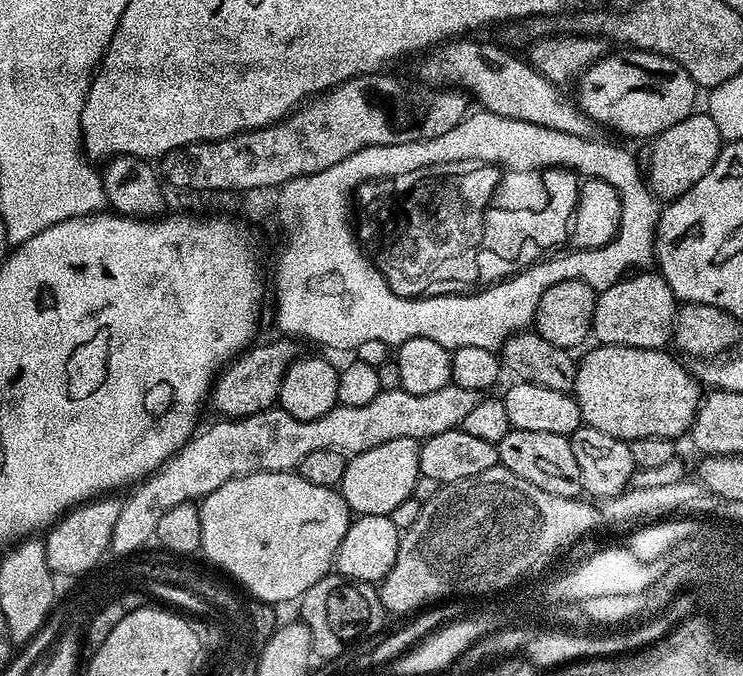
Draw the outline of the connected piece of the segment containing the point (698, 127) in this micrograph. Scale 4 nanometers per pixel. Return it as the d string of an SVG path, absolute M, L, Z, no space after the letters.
M696 110L682 118L682 122L674 122L674 126L661 132L651 144L652 161L648 168L646 164L646 183L657 201L671 202L686 194L694 182L702 182L702 178L706 178L720 153L722 137L714 118L707 111Z

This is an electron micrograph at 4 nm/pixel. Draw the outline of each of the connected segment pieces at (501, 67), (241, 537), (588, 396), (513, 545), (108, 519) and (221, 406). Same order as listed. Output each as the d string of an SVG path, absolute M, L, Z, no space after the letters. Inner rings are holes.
M456 38L429 51L423 57L424 65L420 68L421 74L429 80L425 81L432 86L459 86L467 90L474 100L476 95L480 103L477 105L485 112L509 116L512 120L525 120L534 126L574 134L584 140L593 139L597 135L596 121L583 112L569 93L569 97L564 93L565 89L561 85L546 79L527 59L520 57L519 60L492 44L479 44L472 39L476 38Z
M259 472L253 476L239 476L237 480L226 482L218 490L214 490L208 496L203 497L199 505L200 521L202 522L202 552L208 555L214 563L220 568L225 568L236 580L241 580L250 591L253 592L255 599L271 606L279 606L283 600L299 601L314 582L318 582L323 576L329 575L333 571L336 551L346 534L350 523L350 509L344 497L340 495L336 488L327 488L326 486L314 486L306 482L299 474L292 472Z
M600 344L576 365L576 391L581 421L602 434L614 434L619 440L633 441L638 438L680 438L687 433L696 419L702 403L702 385L687 367L675 364L667 351L658 348L627 348L617 344Z
M499 466L482 470L482 474L443 485L438 494L434 494L434 498L421 503L418 522L403 529L398 558L384 579L379 581L380 601L385 613L392 615L393 612L396 616L407 617L437 602L447 601L448 592L459 594L498 588L516 579L521 573L540 568L564 544L574 547L580 540L591 537L592 531L599 524L602 524L602 517L597 505L587 499L569 498L538 490L534 482L526 482L526 478L518 478L518 474Z
M97 498L76 505L70 512L65 512L51 528L47 529L42 543L46 550L48 567L53 573L63 576L65 572L76 572L85 569L89 573L95 564L109 551L114 534L114 526L118 522L122 504L116 498Z
M292 338L280 339L284 340L249 347L215 377L210 396L216 399L217 410L224 412L220 414L228 418L253 416L277 403L286 370L298 359L297 341Z

